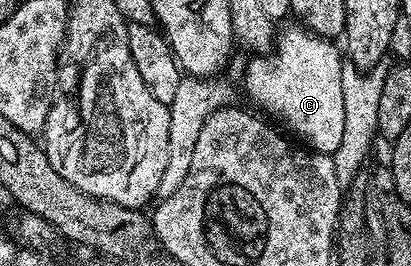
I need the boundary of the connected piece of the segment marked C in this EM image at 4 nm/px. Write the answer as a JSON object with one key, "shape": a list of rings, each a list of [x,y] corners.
{"shape":[[[300,25],[292,26],[276,36],[277,52],[270,59],[250,61],[245,87],[262,107],[260,110],[278,115],[306,148],[332,155],[343,141],[343,55],[336,42],[314,35]]]}

